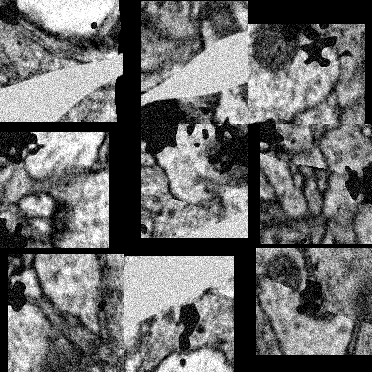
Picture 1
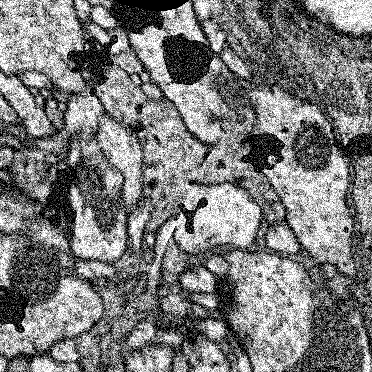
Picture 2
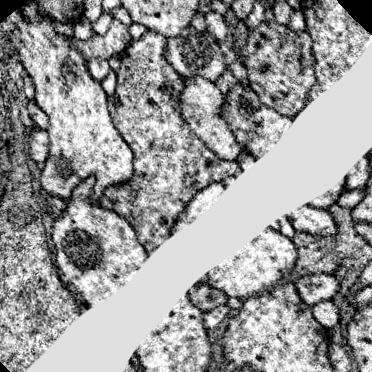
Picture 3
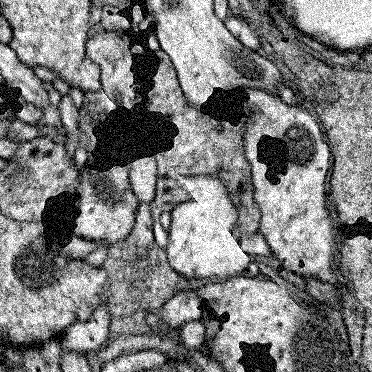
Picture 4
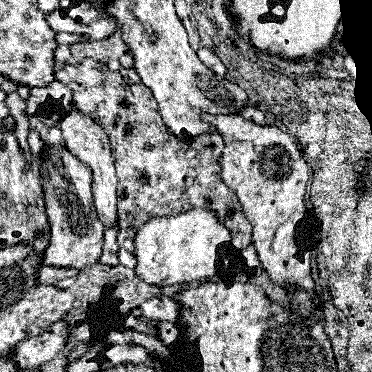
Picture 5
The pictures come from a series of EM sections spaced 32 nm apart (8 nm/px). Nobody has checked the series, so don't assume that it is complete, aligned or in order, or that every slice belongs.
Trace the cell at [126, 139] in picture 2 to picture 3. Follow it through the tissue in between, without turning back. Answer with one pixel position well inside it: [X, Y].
[200, 101]

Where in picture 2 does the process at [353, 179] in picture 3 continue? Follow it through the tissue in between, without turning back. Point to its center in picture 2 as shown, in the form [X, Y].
[92, 272]

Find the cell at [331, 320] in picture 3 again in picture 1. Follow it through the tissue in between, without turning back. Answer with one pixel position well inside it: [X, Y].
[43, 226]

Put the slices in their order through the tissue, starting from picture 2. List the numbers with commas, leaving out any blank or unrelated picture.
2, 1, 5, 4, 3

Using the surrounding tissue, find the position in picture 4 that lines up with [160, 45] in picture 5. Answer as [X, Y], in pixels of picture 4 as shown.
[180, 10]

